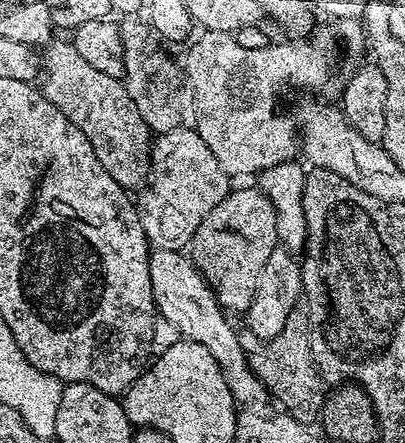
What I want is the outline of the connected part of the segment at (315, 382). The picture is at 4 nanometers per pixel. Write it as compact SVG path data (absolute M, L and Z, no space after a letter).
M295 315L289 316L283 329L271 339L257 338L247 329L242 330L239 333L239 337L240 345L243 347L243 351L248 359L248 363L252 367L252 371L259 377L261 383L264 384L268 394L272 398L274 396L284 406L282 407L284 412L289 414L293 420L299 421L300 424L309 427L318 422L327 395L325 391L321 392L323 380L314 363L313 356L308 349L308 336L302 331L302 322L300 325L297 318L298 316Z

